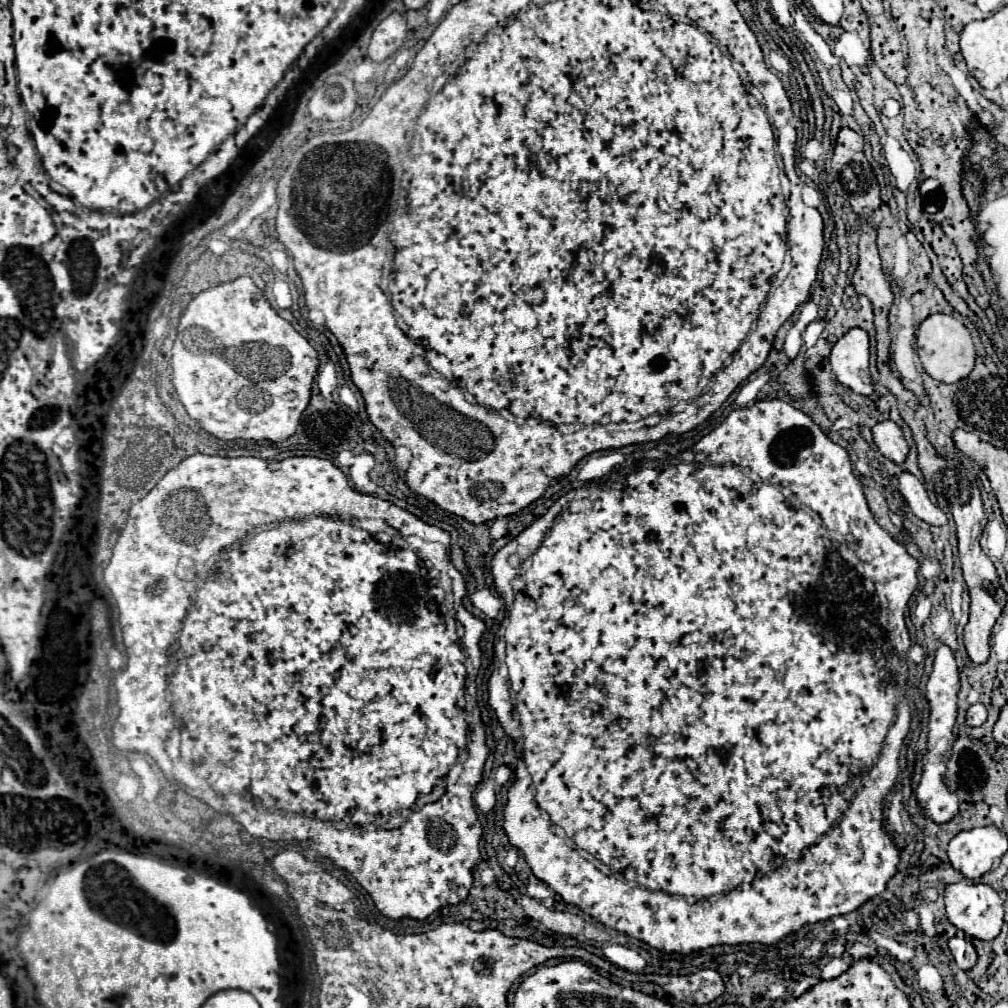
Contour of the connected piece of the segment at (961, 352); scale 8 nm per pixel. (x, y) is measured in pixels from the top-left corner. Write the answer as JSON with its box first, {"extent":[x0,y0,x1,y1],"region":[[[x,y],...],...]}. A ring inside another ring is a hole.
{"extent":[918,315,976,383],"region":[[[930,315],[918,329],[918,355],[924,371],[940,383],[958,383],[974,371],[976,349],[966,325],[950,315]]]}

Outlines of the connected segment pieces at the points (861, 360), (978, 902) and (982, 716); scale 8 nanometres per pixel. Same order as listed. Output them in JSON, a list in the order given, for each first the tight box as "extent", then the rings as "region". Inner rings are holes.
[{"extent":[830,331,874,395],"region":[[[848,331],[832,349],[830,363],[838,381],[850,387],[854,393],[872,395],[874,381],[868,369],[870,359],[870,337],[866,331]]]},{"extent":[944,883,1004,941],"region":[[[954,883],[948,885],[944,891],[946,901],[946,915],[952,925],[956,925],[960,931],[964,931],[970,937],[992,941],[1000,935],[1002,923],[1004,923],[1004,909],[998,893],[990,885],[970,885],[970,883]]]},{"extent":[966,703,988,727],"region":[[[976,703],[966,711],[966,723],[972,727],[980,727],[986,721],[986,717],[988,717],[988,709],[982,703]]]}]

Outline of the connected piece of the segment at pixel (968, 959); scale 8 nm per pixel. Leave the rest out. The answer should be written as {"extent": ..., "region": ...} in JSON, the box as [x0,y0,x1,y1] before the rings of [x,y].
{"extent":[948,935,978,971],"region":[[[956,935],[948,941],[948,947],[952,951],[952,957],[956,961],[956,965],[962,969],[962,971],[968,971],[976,965],[976,959],[978,959],[978,953],[974,949],[974,945],[964,937],[964,935]]]}

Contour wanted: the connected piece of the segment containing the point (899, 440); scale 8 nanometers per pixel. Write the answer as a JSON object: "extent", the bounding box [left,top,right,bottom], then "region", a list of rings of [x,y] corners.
{"extent":[872,421,910,465],"region":[[[892,421],[878,423],[872,429],[872,435],[874,435],[876,447],[880,449],[880,453],[884,457],[894,461],[896,465],[902,465],[906,461],[906,455],[908,455],[910,447],[908,447],[908,443],[902,435],[902,429],[896,423],[892,423]]]}

